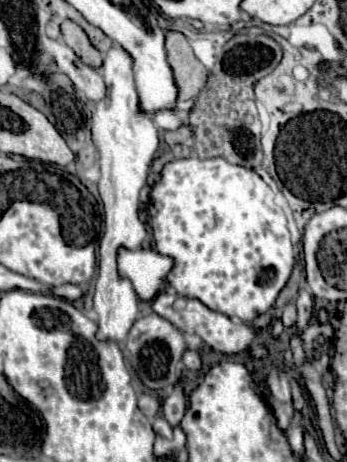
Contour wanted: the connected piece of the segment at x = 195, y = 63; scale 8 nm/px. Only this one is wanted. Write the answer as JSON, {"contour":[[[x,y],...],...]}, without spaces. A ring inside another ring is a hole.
{"contour":[[[167,32],[167,58],[179,86],[179,100],[195,98],[207,82],[209,70],[195,58],[189,40],[181,32]]]}

